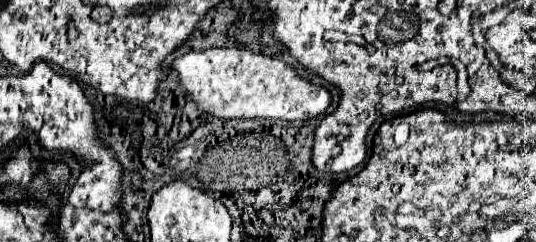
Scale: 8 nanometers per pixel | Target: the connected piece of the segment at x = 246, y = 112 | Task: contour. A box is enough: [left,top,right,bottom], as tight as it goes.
[173,47,331,121]

